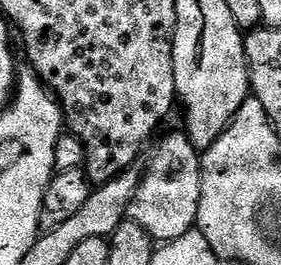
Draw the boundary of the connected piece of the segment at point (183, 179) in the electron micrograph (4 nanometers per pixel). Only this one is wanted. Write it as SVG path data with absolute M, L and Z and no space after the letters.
M183 130L172 131L156 147L152 160L144 167L144 176L138 185L138 193L134 193L134 201L130 201L128 218L134 220L153 241L161 244L174 241L182 237L182 233L193 230L198 217L198 201L202 197L202 169L200 168L201 152L188 140Z

